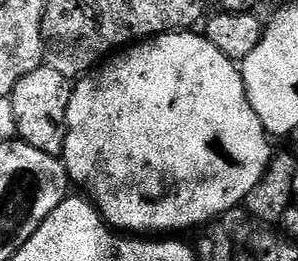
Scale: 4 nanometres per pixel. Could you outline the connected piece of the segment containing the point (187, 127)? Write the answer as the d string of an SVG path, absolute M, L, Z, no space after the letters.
M173 32L158 34L154 38L141 40L127 48L121 49L115 56L109 57L99 68L83 75L73 85L70 104L68 105L68 135L64 141L62 161L68 170L69 179L81 186L83 193L94 203L105 222L117 232L127 232L132 236L168 236L172 230L188 230L191 226L203 227L204 223L222 216L228 210L237 209L244 198L262 180L266 157L264 158L264 141L266 135L262 120L250 108L243 73L237 63L232 62L203 33Z

